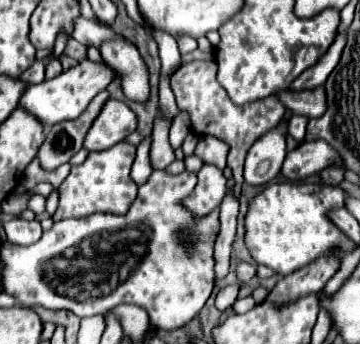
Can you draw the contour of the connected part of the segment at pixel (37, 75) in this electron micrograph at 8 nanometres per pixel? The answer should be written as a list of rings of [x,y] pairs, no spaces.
[[[36,60],[26,72],[22,72],[20,80],[26,84],[40,84],[44,80],[44,68],[46,68],[46,64],[42,60]]]

